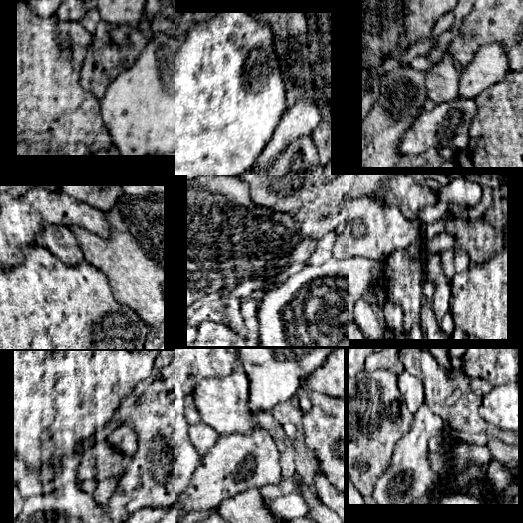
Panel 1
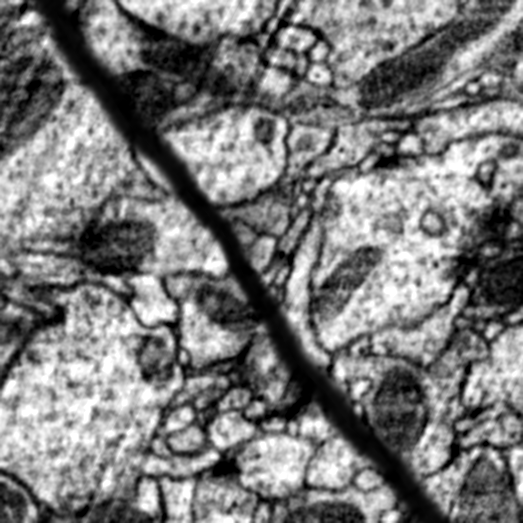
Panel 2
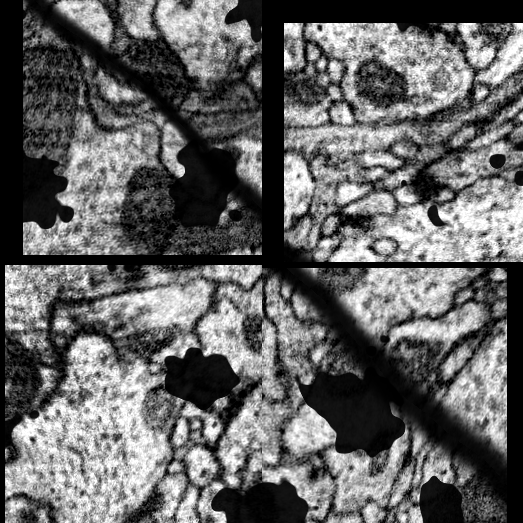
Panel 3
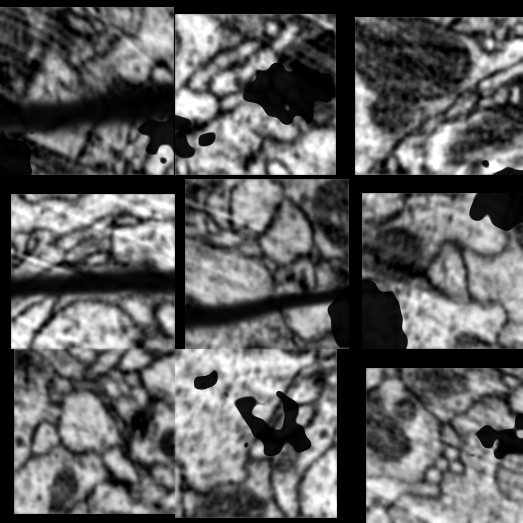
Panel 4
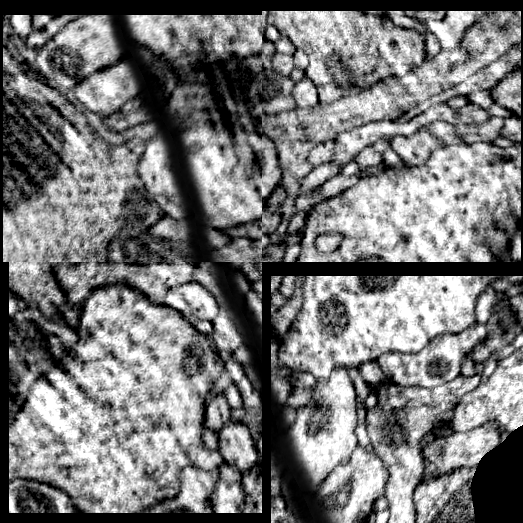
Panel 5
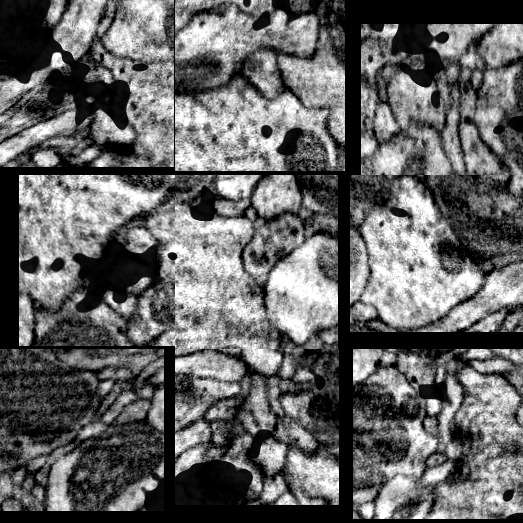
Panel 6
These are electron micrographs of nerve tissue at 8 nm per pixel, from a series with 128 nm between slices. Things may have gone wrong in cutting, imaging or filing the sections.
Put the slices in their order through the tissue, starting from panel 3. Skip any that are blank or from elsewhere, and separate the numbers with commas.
3, 5, 2, 4, 6, 1

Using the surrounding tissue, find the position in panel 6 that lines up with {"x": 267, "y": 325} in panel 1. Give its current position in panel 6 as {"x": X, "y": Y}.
{"x": 57, "y": 494}

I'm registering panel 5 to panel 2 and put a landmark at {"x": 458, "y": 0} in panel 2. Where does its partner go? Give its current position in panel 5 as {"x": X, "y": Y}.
{"x": 425, "y": 25}

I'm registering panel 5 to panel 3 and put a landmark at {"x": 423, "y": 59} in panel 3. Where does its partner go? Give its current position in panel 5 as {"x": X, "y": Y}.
{"x": 370, "y": 47}

